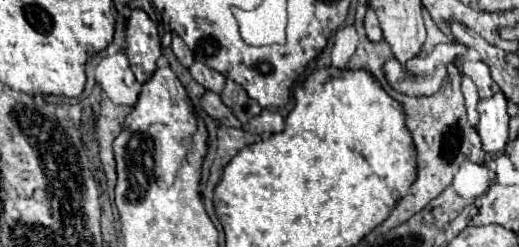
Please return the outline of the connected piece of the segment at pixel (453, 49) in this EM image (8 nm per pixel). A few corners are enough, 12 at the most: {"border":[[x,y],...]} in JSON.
{"border":[[457,41],[439,43],[431,55],[395,59],[383,71],[403,95],[433,95],[447,65],[465,55]]}

